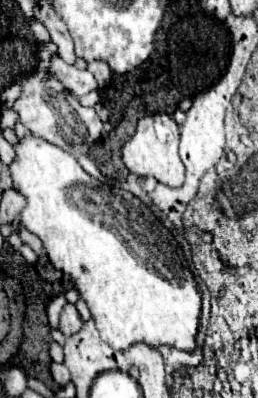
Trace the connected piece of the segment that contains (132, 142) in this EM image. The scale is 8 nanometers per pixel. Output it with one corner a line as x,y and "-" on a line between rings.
168,114
146,116
138,122
136,134
122,148
124,164
132,174
136,174
140,178
152,176
166,186
178,188
184,184
184,164
178,154
178,142
180,142
180,132
178,132
178,124
172,120
172,116
168,116

